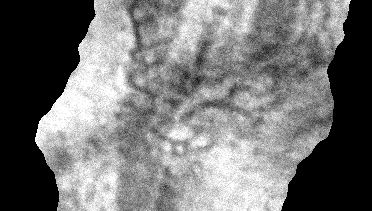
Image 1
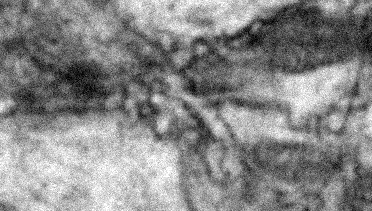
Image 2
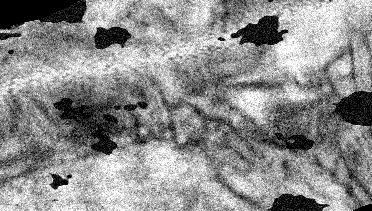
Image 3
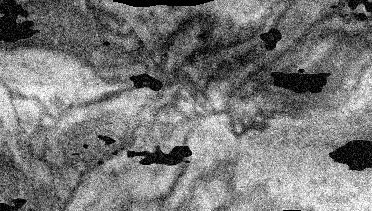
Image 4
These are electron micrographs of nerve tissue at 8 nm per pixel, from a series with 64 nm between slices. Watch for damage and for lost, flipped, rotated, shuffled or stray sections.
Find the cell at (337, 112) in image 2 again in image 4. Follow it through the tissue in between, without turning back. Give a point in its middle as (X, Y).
(29, 111)

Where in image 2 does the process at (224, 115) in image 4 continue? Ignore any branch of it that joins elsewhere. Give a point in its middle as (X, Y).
(175, 116)

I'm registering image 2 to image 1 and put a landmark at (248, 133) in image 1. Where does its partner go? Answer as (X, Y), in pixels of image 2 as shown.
(184, 168)

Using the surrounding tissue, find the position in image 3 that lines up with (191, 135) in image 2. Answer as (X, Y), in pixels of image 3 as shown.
(216, 136)

